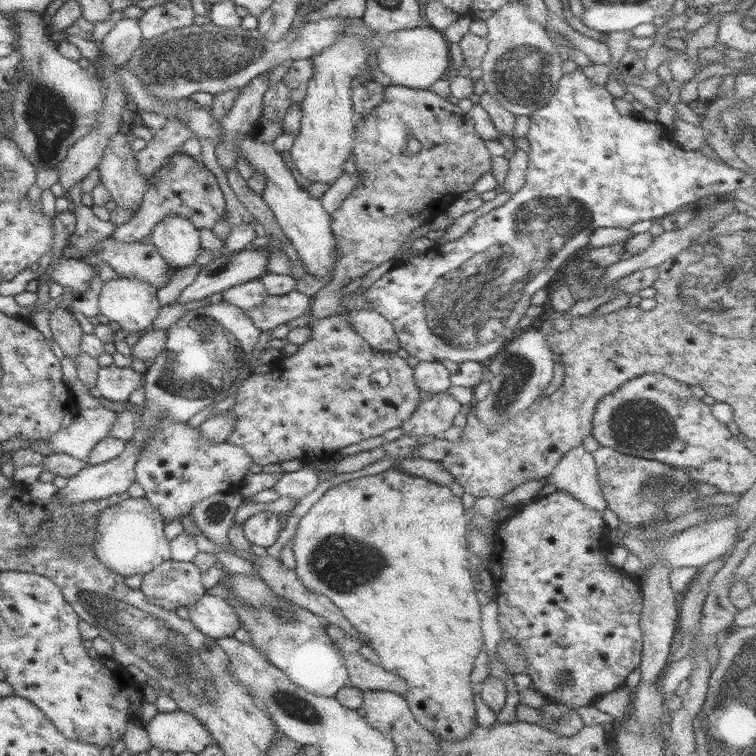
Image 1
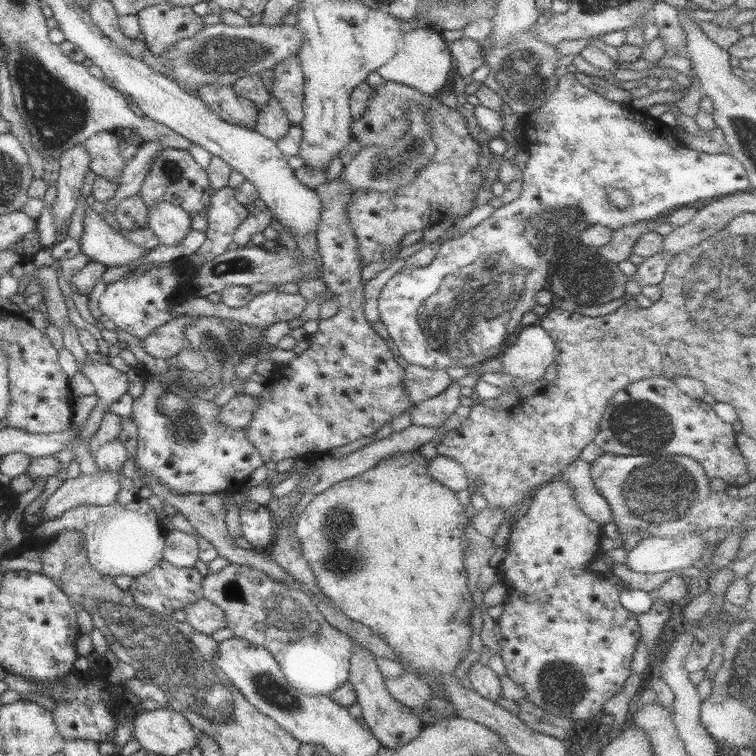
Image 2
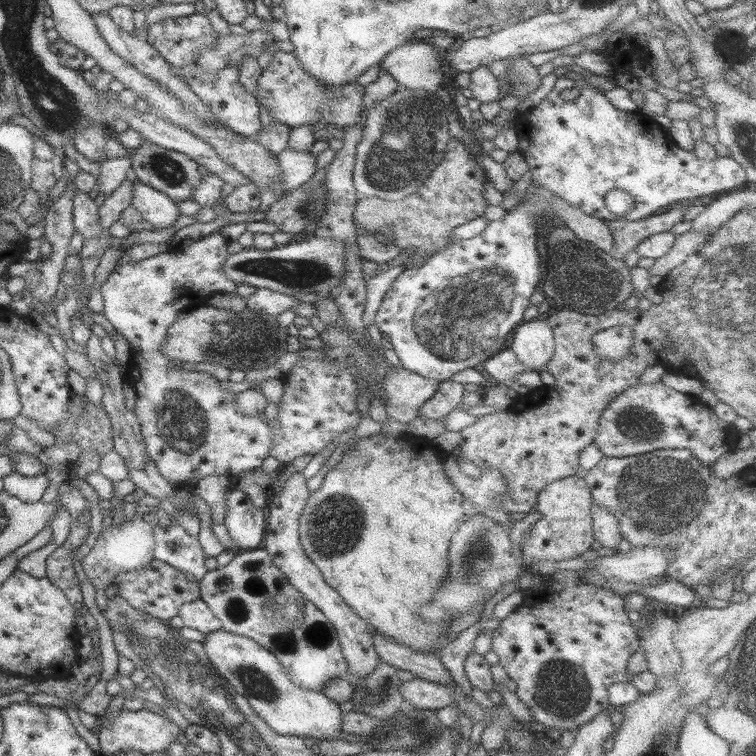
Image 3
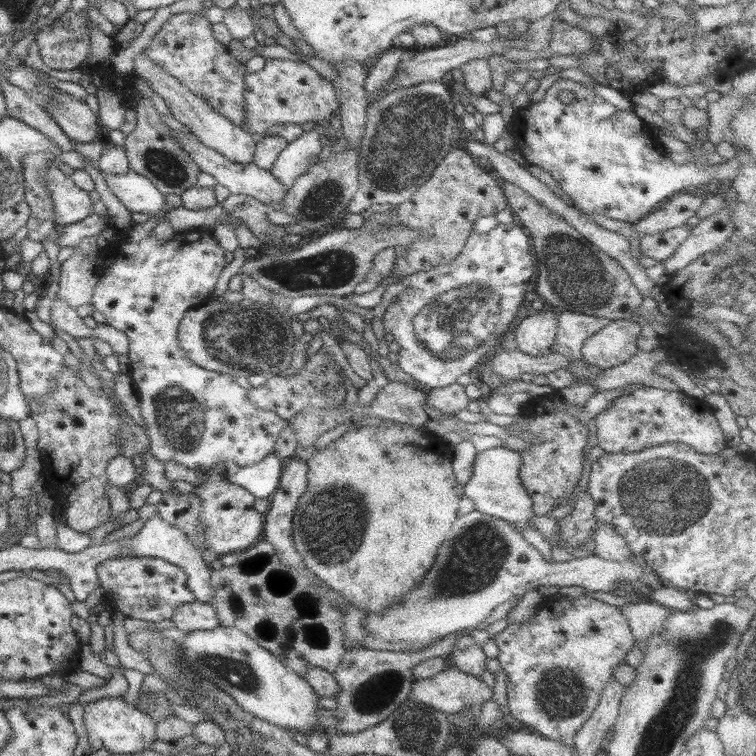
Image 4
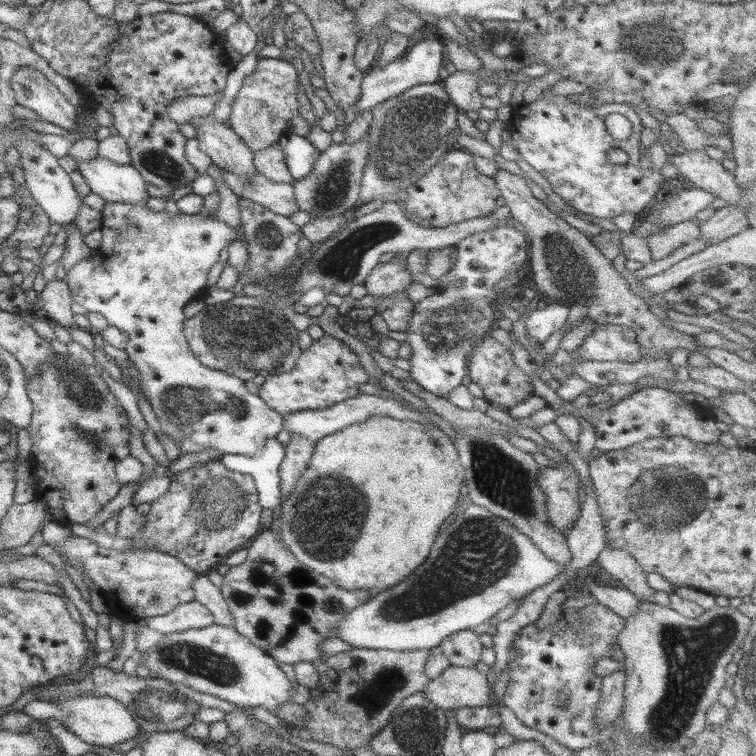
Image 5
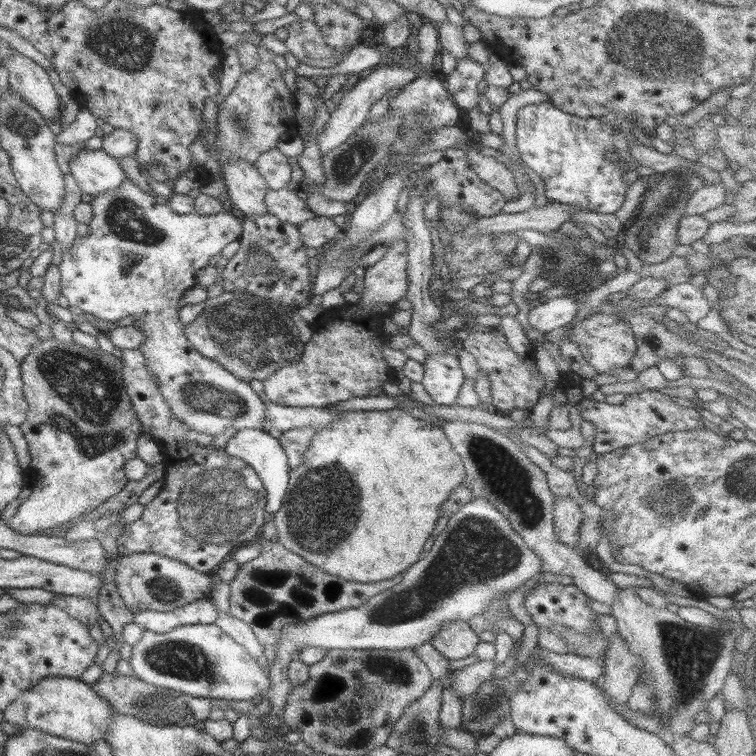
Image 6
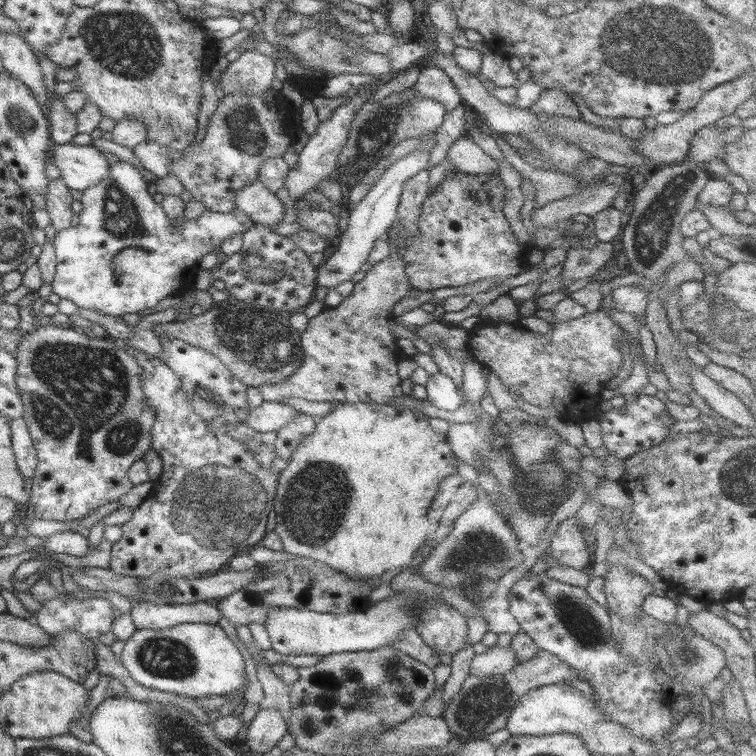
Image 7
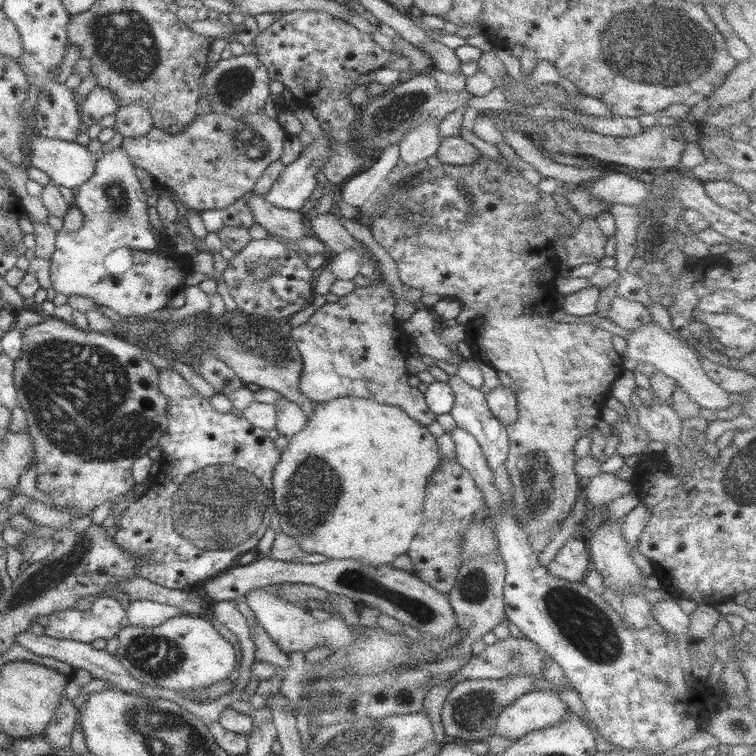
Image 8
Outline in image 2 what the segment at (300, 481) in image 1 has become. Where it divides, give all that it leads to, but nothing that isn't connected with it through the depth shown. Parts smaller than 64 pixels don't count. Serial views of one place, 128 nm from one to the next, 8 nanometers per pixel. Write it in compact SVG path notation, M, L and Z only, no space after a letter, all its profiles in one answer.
M453 413L450 414L450 418L446 420L442 426L428 428L428 426L410 425L408 428L405 428L400 432L392 432L390 436L374 441L361 449L357 449L356 451L338 459L334 458L332 454L328 452L324 457L324 470L321 471L319 481L308 489L307 492L312 492L312 494L315 495L320 494L320 492L324 492L326 488L330 488L330 486L332 486L332 484L336 484L336 482L358 476L358 474L362 474L362 472L366 472L366 470L370 470L376 462L380 462L380 460L387 458L393 453L417 451L418 448L420 448L424 443L432 440L432 438L436 435L440 436L440 434L445 434L445 432L456 429L458 426L460 427L462 420L463 419L457 414Z

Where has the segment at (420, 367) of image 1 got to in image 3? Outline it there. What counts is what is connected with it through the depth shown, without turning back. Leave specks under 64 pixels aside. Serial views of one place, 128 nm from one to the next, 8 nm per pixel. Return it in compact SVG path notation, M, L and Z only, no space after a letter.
M404 368L388 371L382 380L386 391L388 418L408 424L418 416L420 407L438 390L440 381L420 376Z

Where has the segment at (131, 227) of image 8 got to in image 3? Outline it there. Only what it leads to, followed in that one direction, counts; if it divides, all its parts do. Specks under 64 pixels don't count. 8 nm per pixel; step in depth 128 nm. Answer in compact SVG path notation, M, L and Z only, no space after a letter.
M214 231L192 243L183 253L164 252L116 266L101 287L104 315L118 334L126 338L133 352L134 358L129 367L133 370L133 387L137 394L134 412L146 442L147 454L157 464L159 473L171 484L184 482L189 486L194 480L218 474L241 476L242 472L260 468L263 460L270 455L272 428L262 415L240 414L236 410L236 393L223 388L210 373L181 369L182 362L162 354L168 328L177 320L180 311L189 310L216 293L237 295L236 283L220 270L220 265L230 256L226 242L220 231Z

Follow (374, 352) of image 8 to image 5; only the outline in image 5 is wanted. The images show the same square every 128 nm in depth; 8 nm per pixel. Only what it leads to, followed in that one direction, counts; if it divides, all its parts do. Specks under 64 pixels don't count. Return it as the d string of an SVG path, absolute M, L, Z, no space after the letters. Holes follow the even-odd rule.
M395 253L389 262L376 264L364 284L368 295L392 297L398 292L406 292L411 282L410 272ZM324 334L317 342L313 342L309 349L300 353L295 368L284 374L265 377L265 382L258 389L258 396L273 408L278 414L292 414L298 410L318 410L331 407L333 404L360 394L359 385L368 382L369 375L364 370L358 355L352 348L333 335Z

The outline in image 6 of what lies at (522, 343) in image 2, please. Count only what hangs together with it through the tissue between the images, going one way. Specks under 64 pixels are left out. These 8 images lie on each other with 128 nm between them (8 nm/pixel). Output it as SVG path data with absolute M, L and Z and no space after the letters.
M570 294L564 295L534 307L529 312L528 322L534 330L546 334L572 323L578 310L578 300Z

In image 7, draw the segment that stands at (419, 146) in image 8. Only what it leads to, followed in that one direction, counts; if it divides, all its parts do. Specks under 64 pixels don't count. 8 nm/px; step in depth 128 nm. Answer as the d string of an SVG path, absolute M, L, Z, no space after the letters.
M414 150L408 156L395 161L379 177L366 197L351 207L348 227L341 233L338 249L327 261L318 266L317 288L334 288L341 282L348 282L356 272L361 270L368 260L368 254L370 254L376 239L383 238L386 228L398 219L397 208L401 200L403 185L427 167L429 158L430 150Z

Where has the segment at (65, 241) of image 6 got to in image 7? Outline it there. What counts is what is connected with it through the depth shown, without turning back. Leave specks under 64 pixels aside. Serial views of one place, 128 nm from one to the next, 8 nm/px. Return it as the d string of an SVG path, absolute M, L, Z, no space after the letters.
M61 178L49 182L45 210L48 212L51 224L56 232L72 227L72 216L74 216L70 205L72 202L74 202L72 192L66 187Z

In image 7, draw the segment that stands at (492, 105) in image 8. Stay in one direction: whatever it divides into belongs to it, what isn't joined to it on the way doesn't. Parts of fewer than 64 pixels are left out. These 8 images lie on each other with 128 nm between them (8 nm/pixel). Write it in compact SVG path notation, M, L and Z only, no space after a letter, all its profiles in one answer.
M464 105L458 106L452 113L445 114L443 124L436 132L436 142L430 151L427 167L418 172L411 180L403 185L401 200L398 204L398 219L408 230L410 235L418 232L418 218L422 214L422 204L428 199L431 185L429 182L428 168L434 168L436 164L446 162L446 154L450 146L462 136L466 136L466 110Z

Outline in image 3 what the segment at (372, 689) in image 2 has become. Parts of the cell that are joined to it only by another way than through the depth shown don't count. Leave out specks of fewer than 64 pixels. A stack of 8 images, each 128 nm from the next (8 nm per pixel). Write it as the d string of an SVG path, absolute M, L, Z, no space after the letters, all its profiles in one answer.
M302 472L293 473L285 482L283 489L276 495L270 495L266 505L265 536L262 548L272 558L273 564L285 574L285 578L299 591L309 602L321 610L337 630L344 659L347 661L347 679L351 684L358 684L368 674L377 670L381 659L375 652L374 636L370 634L370 626L362 620L352 608L344 603L344 600L323 580L322 573L308 559L304 548L300 543L299 520L302 510L306 506L311 495L307 487L307 480Z

